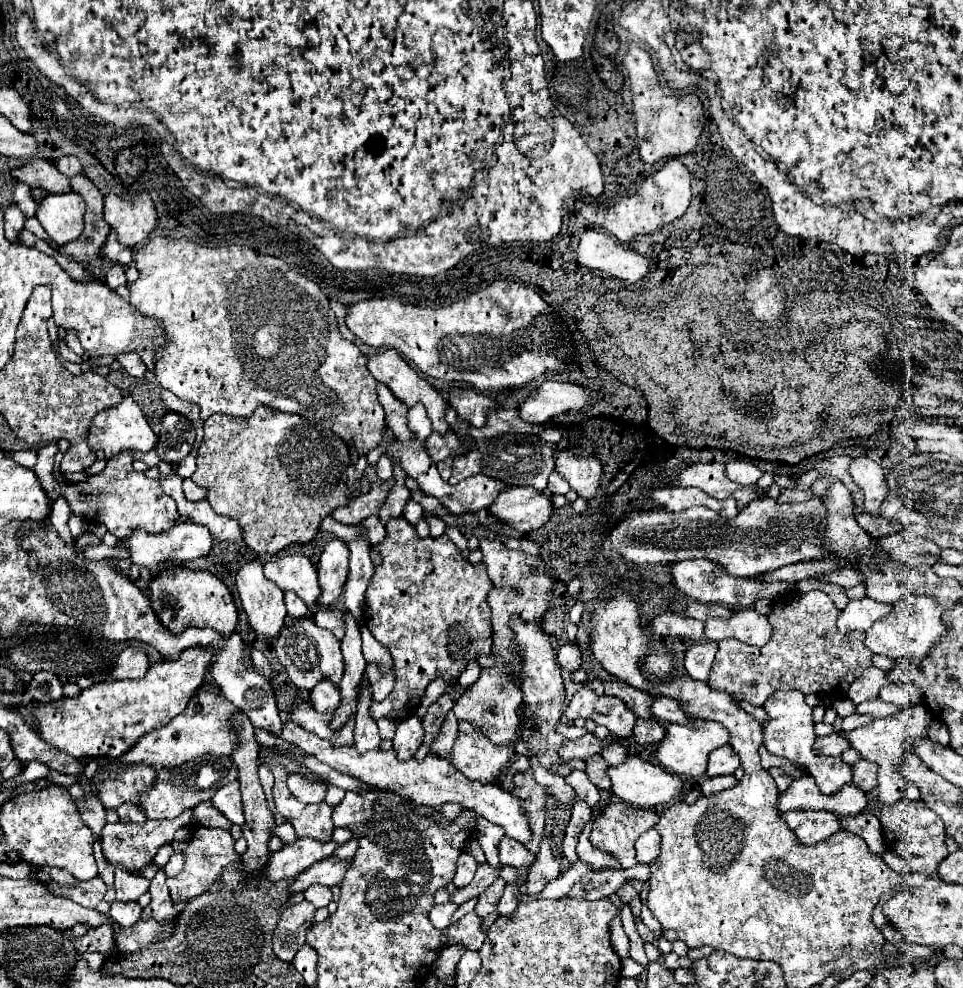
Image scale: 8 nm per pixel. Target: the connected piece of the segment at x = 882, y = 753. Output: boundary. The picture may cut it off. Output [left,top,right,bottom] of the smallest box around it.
[843,704,933,768]

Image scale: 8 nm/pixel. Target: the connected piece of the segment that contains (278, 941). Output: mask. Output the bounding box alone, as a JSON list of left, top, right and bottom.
[273,900,317,962]

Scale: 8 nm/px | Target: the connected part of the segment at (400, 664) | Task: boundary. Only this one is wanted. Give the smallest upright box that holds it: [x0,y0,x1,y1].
[363,518,493,722]

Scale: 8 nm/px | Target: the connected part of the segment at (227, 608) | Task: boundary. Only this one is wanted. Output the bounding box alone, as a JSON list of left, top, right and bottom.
[149,564,237,638]

